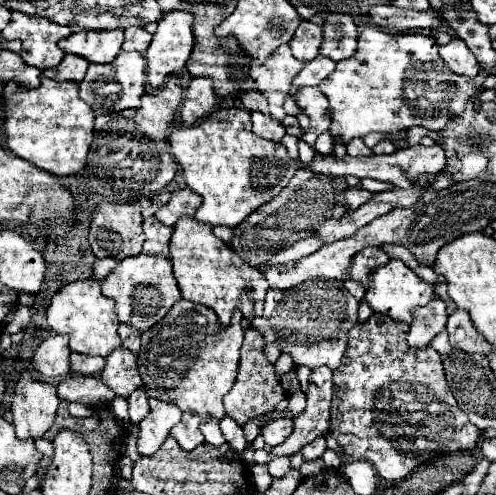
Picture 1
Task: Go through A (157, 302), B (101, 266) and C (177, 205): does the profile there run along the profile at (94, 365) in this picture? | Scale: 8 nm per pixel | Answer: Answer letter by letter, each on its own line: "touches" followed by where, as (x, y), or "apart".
A: apart
B: apart
C: apart

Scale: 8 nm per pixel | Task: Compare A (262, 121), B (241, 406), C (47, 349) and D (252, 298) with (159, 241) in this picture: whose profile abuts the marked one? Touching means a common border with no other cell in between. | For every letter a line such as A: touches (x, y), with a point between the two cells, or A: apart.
A: apart
B: apart
C: apart
D: touches (169, 241)

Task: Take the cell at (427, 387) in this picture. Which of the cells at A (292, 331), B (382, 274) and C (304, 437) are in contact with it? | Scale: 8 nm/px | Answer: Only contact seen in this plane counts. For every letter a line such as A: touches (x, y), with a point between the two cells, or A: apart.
A: touches (347, 344)
B: touches (390, 317)
C: touches (331, 401)

